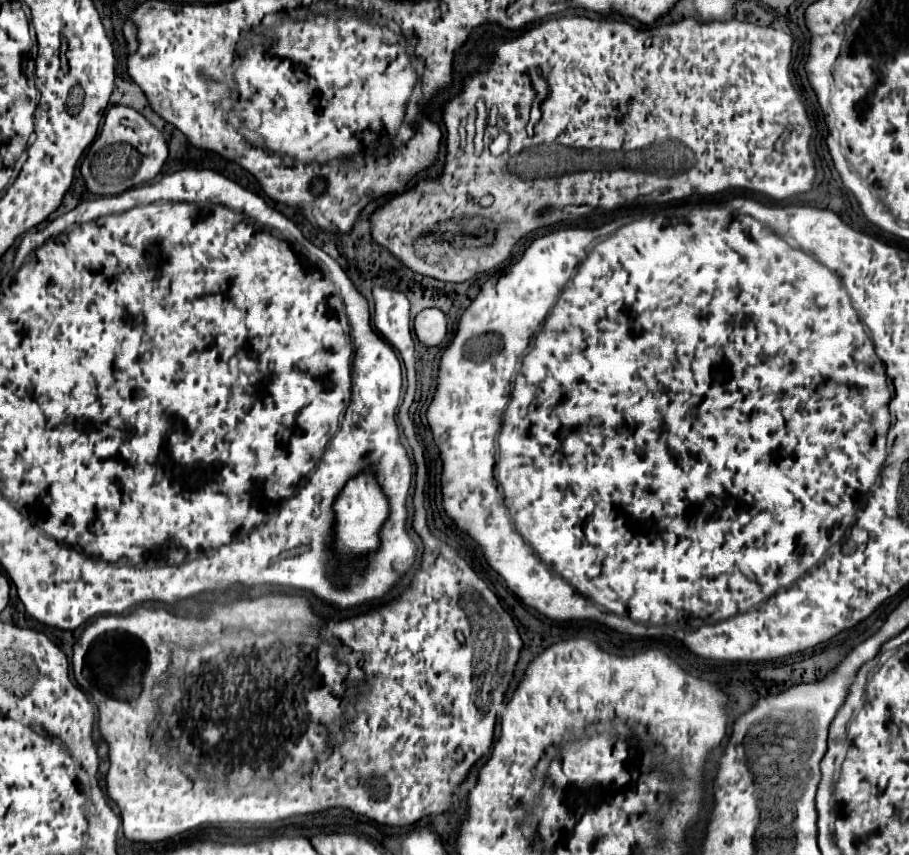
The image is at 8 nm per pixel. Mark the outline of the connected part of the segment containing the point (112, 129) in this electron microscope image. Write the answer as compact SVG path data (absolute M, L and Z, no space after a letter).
M118 105L108 109L100 135L88 147L88 153L80 163L80 173L90 193L116 195L128 191L130 187L152 181L160 173L166 157L168 147L162 131L150 125L138 111Z

